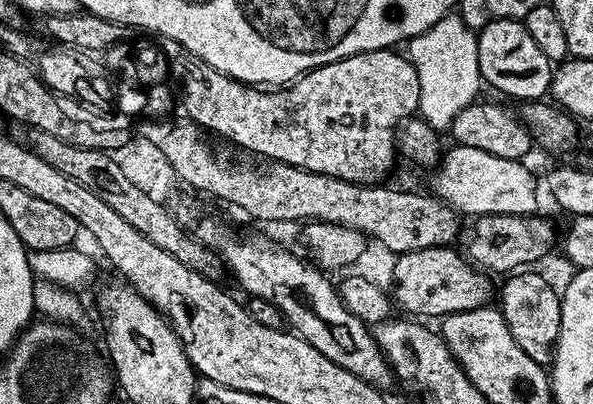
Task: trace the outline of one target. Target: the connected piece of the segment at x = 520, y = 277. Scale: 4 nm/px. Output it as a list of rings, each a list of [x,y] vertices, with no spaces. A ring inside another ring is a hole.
[[[515,272],[503,286],[503,296],[498,305],[503,311],[503,319],[517,344],[533,360],[544,364],[553,358],[555,342],[561,332],[562,301],[560,295],[541,276],[534,272]]]

